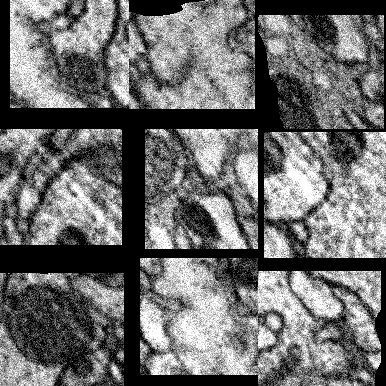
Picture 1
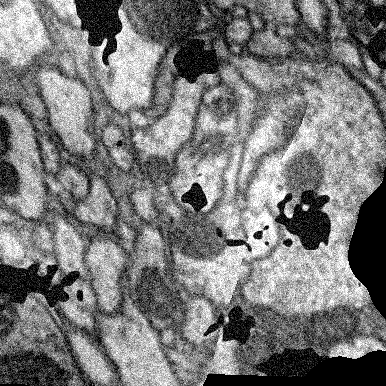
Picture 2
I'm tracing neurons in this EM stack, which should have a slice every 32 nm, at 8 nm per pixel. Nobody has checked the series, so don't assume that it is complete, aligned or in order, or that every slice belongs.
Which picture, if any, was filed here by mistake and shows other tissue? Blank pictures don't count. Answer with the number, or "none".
none

